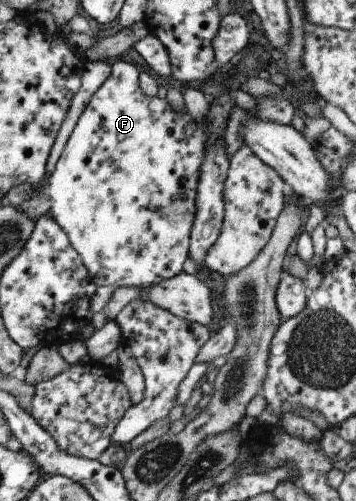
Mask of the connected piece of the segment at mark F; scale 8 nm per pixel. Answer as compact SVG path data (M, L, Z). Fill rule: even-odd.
M115 61L111 65L111 73L105 82L97 89L96 93L89 99L89 103L81 115L79 115L76 125L73 127L58 161L55 163L52 173L44 177L32 187L33 193L29 199L21 201L18 211L24 214L31 222L40 219L44 214L50 216L54 223L65 233L72 249L78 254L85 270L89 275L89 280L97 287L99 285L109 285L111 288L135 287L145 288L163 280L174 277L182 272L181 265L188 255L188 236L192 227L192 217L194 216L194 198L196 184L198 181L198 170L204 158L204 142L206 141L206 129L208 122L206 115L199 124L191 122L186 111L183 114L174 113L165 99L159 99L156 95L153 98L146 97L138 89L137 69L125 63L125 61Z

